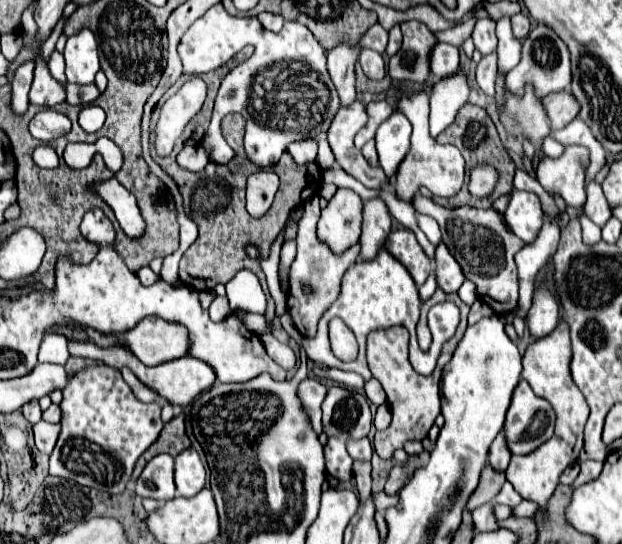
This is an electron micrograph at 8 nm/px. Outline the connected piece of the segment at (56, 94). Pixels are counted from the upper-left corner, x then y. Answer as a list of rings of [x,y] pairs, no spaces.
[[[37,63],[37,67],[35,67],[35,79],[33,79],[33,85],[29,91],[29,101],[33,105],[41,105],[41,107],[53,107],[53,105],[65,101],[65,85],[57,83],[51,77],[47,65],[43,65],[43,63]]]

